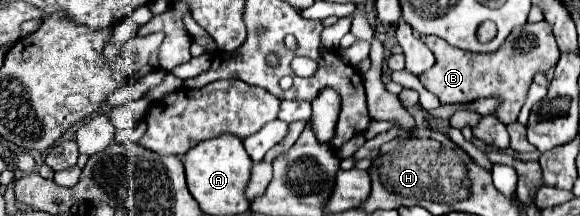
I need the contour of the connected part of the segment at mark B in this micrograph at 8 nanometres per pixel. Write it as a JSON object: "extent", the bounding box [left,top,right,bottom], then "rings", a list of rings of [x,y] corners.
{"extent":[419,22,559,124],"rings":[[[547,22],[525,24],[519,36],[515,30],[513,36],[507,36],[507,40],[499,46],[499,50],[489,54],[459,50],[437,36],[427,36],[425,44],[435,54],[435,66],[419,76],[421,84],[431,94],[435,94],[441,104],[453,104],[453,102],[465,104],[479,98],[497,98],[501,104],[497,106],[493,116],[499,118],[503,124],[517,120],[517,114],[523,106],[523,100],[529,84],[533,82],[533,76],[539,72],[545,74],[559,60],[559,48],[551,32],[551,26]]]}

